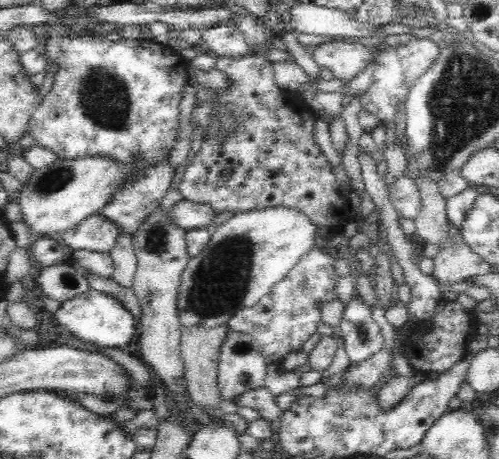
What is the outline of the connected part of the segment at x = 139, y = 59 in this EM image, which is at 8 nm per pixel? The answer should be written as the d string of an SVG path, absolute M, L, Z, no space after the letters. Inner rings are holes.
M47 25L47 62L58 65L53 86L30 116L28 134L38 147L48 148L60 159L104 155L114 157L124 163L146 163L148 170L142 178L126 184L116 192L114 200L106 204L100 214L108 217L130 234L134 234L144 217L161 204L166 191L171 188L174 169L170 165L170 151L178 135L178 106L184 86L191 83L189 60L182 57L174 44L158 44L153 39L142 37L110 41L92 34L73 38L68 37L60 26Z

